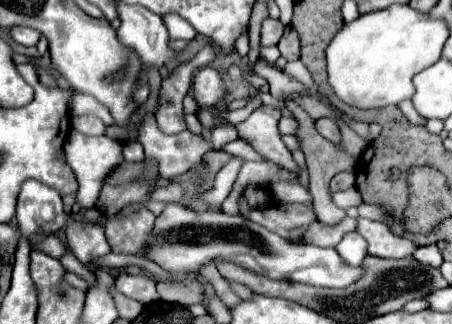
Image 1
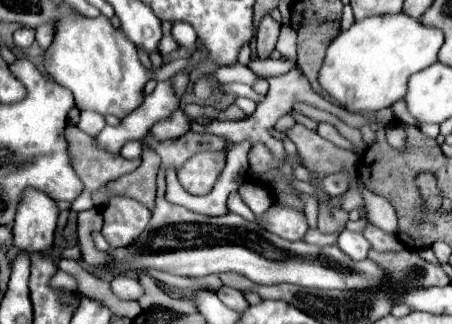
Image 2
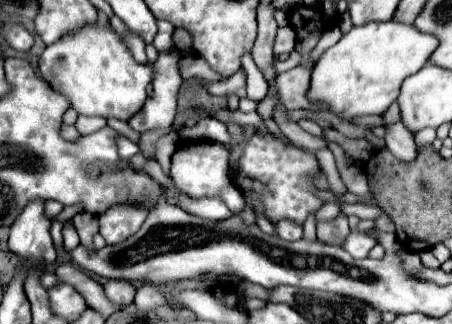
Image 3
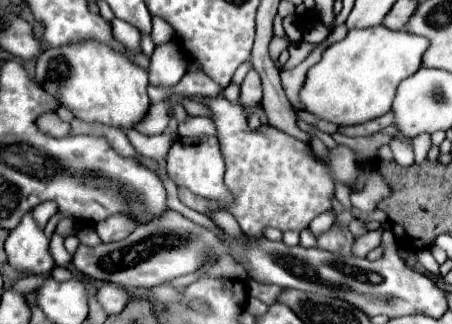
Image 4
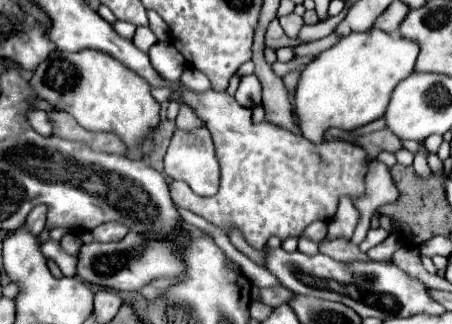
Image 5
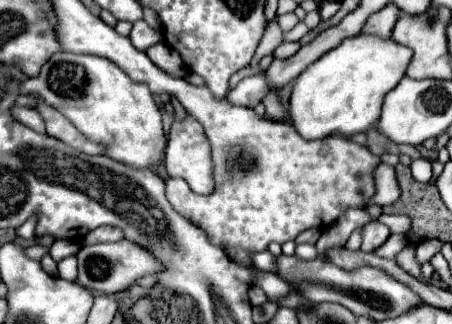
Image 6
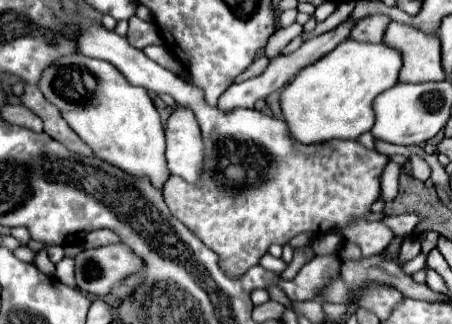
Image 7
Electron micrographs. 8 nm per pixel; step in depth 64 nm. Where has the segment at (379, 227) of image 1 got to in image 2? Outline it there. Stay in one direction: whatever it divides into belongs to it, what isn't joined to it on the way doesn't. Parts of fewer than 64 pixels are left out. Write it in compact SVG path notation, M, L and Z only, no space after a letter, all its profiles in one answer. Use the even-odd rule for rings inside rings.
M368 224L364 228L364 236L370 240L372 248L374 250L380 250L380 252L398 252L404 248L404 244L400 244L400 240L396 236L390 236L390 234L384 234L380 228Z

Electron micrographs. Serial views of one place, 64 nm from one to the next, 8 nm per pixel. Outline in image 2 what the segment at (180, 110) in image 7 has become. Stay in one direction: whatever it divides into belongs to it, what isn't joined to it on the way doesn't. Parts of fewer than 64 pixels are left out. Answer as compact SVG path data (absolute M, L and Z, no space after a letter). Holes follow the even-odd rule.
M198 152L184 166L178 168L178 180L190 194L202 196L212 192L226 162L226 152ZM230 192L230 196L228 196L228 210L230 210L230 212L234 212L234 214L244 216L246 220L256 220L256 218L254 218L254 214L252 214L252 210L244 204L244 200L240 198L240 194L238 194L238 192Z

